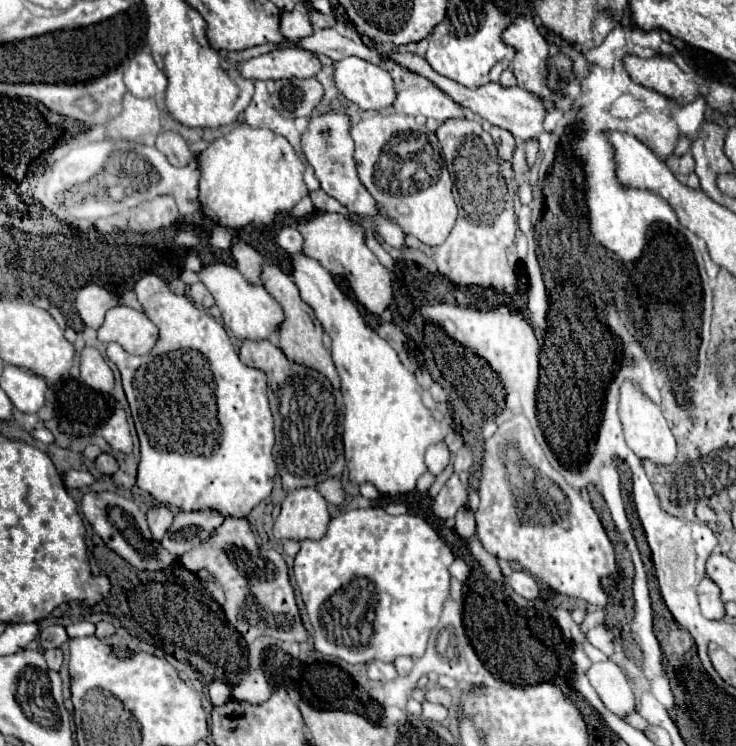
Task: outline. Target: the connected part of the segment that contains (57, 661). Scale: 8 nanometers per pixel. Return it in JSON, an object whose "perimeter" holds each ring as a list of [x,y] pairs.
{"perimeter":[[[60,648],[44,650],[42,654],[44,654],[46,662],[48,662],[48,668],[52,668],[52,670],[60,670],[60,666],[62,666],[62,650],[60,650]]]}

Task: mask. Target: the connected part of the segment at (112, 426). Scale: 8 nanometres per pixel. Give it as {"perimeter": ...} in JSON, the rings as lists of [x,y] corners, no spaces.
{"perimeter":[[[116,410],[110,416],[110,420],[102,426],[102,438],[110,444],[114,452],[122,452],[122,454],[132,452],[134,444],[132,444],[132,436],[130,436],[130,428],[128,428],[124,410]]]}

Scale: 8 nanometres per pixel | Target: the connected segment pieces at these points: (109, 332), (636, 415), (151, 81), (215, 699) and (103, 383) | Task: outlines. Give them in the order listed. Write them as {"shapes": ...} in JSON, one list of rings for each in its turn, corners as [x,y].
{"shapes":[[[[120,304],[108,310],[104,324],[98,328],[98,340],[118,342],[128,354],[144,356],[158,342],[158,328],[146,314]]],[[[626,382],[620,390],[620,418],[624,426],[624,436],[628,448],[640,458],[656,466],[672,466],[676,460],[676,442],[674,436],[660,412],[660,408],[650,402],[632,382]]],[[[140,50],[128,64],[128,72],[124,74],[124,84],[136,98],[152,98],[164,92],[168,80],[164,72],[156,68],[152,56],[146,50]]],[[[216,680],[216,684],[208,686],[208,696],[212,706],[222,706],[224,702],[228,702],[232,698],[228,684],[220,684],[220,680]]],[[[84,348],[82,350],[80,376],[82,376],[84,384],[90,386],[92,390],[110,394],[114,388],[114,374],[96,348]]]]}

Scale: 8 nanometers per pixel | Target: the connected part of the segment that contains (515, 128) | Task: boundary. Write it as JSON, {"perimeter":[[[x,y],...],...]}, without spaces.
{"perimeter":[[[392,54],[392,56],[394,56],[400,64],[408,66],[410,70],[414,70],[414,72],[422,74],[424,78],[428,78],[432,84],[436,84],[440,90],[444,90],[454,102],[464,104],[464,106],[470,108],[474,114],[480,114],[480,116],[482,116],[484,120],[488,120],[492,126],[498,126],[498,128],[504,128],[504,130],[512,132],[516,140],[522,140],[522,142],[538,140],[538,138],[546,132],[546,130],[544,130],[544,124],[542,124],[542,122],[544,122],[544,116],[554,110],[554,104],[552,104],[550,100],[546,100],[546,98],[540,98],[540,96],[536,96],[536,94],[532,94],[532,92],[528,92],[528,90],[522,90],[522,88],[518,88],[518,86],[514,86],[514,88],[500,88],[498,82],[484,84],[484,86],[480,86],[480,88],[470,90],[470,88],[464,88],[462,84],[456,84],[454,80],[448,80],[448,78],[432,72],[430,64],[428,64],[424,58],[416,56],[416,54]]]}

